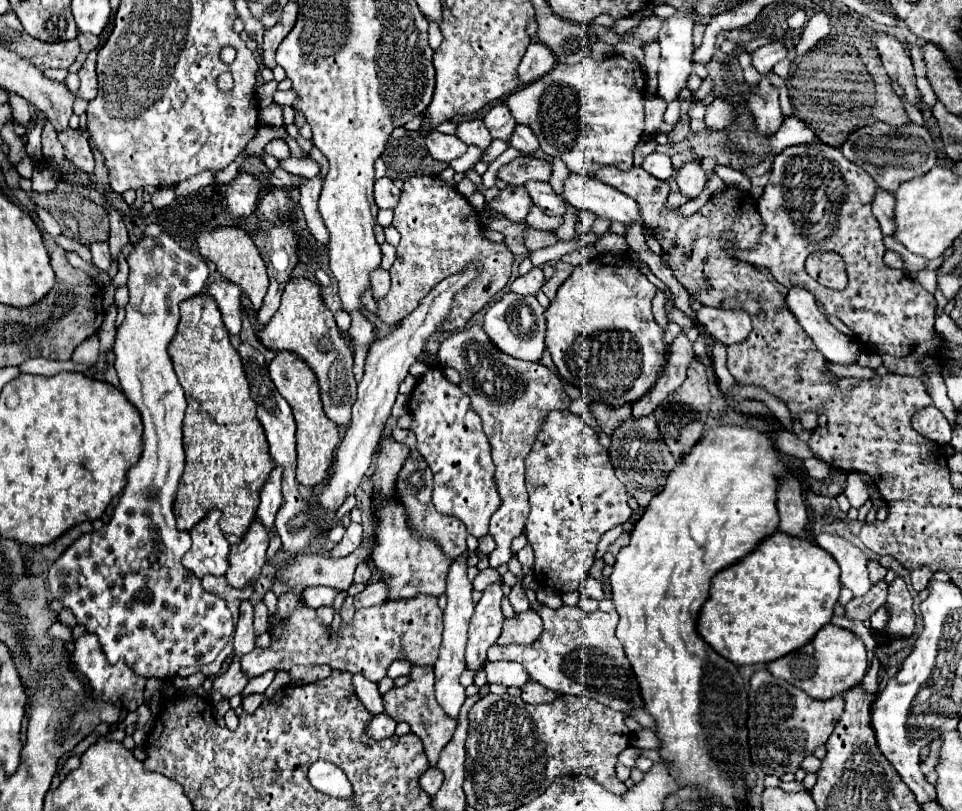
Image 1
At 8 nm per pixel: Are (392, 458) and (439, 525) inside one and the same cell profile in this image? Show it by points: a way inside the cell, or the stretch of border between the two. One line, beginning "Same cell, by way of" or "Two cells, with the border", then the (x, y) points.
Two cells, with the border (393, 439), (405, 444), (410, 449), (410, 457), (405, 461), (404, 467), (396, 481), (396, 494), (403, 501), (406, 512)

